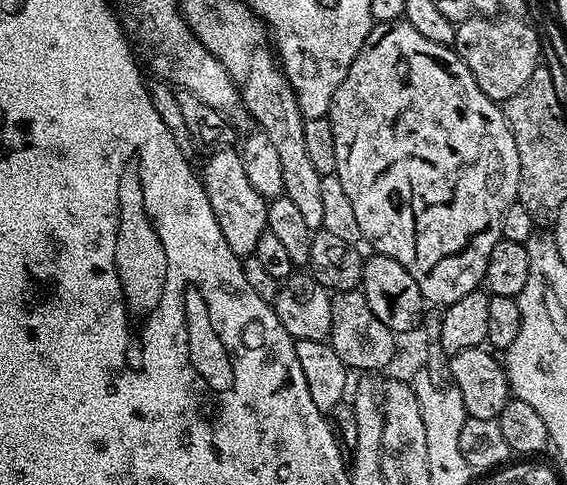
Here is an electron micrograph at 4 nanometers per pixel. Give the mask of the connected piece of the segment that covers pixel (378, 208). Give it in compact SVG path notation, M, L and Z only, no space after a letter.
M403 20L375 23L358 56L354 56L354 64L350 64L346 80L338 84L338 92L334 92L332 107L328 109L326 117L334 132L335 176L342 180L342 188L346 188L346 196L354 208L354 216L358 220L363 241L368 241L375 253L398 260L398 264L402 264L402 268L406 268L410 276L414 276L414 284L418 284L425 303L432 305L433 302L437 308L443 308L454 304L454 300L462 300L466 292L477 289L484 281L486 260L490 260L490 251L501 238L502 216L506 208L510 208L510 204L517 201L520 165L518 148L514 144L514 136L504 118L503 109L490 101L486 92L482 92L482 88L478 88L478 80L474 80L470 68L466 68L464 61L456 55L455 49L452 46L434 44L434 40L426 40L426 36L421 36Z

